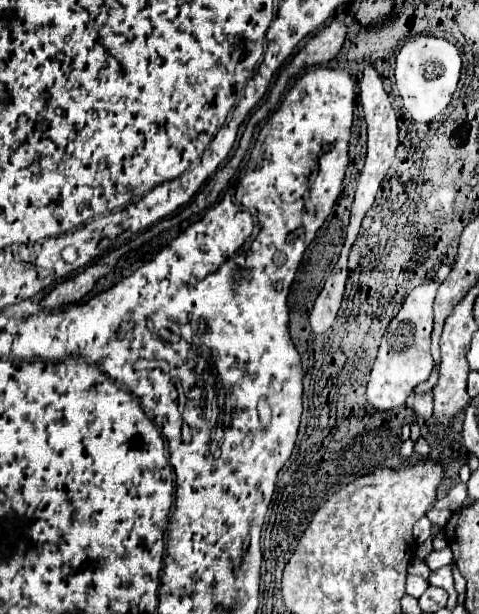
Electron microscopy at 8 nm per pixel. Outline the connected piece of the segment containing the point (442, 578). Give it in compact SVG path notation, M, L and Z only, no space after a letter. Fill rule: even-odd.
M443 566L443 568L435 570L435 572L431 572L429 584L431 586L439 586L445 592L455 592L455 588L453 588L453 576L451 576L451 566Z

